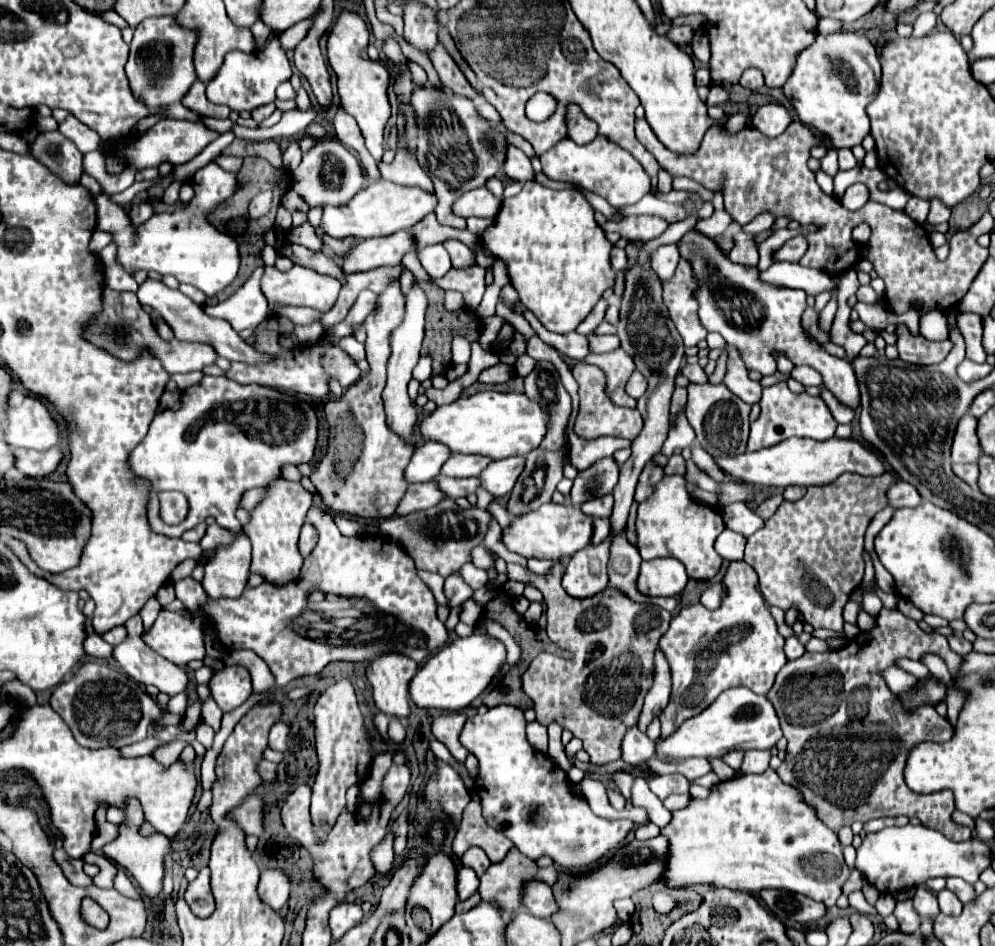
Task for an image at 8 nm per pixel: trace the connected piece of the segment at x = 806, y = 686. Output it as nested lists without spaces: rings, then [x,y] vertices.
[[[883,608],[875,618],[875,626],[861,632],[861,642],[849,640],[831,652],[805,652],[779,670],[767,694],[789,740],[787,758],[777,774],[785,784],[799,790],[803,800],[817,810],[817,818],[831,830],[839,832],[855,820],[865,824],[881,816],[915,816],[923,826],[939,830],[955,842],[969,840],[971,832],[951,820],[955,802],[951,790],[917,794],[903,780],[907,754],[917,742],[947,742],[953,736],[951,722],[939,716],[935,708],[907,710],[881,678],[881,670],[897,666],[901,658],[921,662],[925,654],[943,658],[957,680],[963,658],[949,648],[945,636],[927,634],[899,610]]]

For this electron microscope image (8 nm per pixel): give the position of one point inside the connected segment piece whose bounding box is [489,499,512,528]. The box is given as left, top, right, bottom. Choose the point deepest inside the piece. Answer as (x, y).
(504, 519)

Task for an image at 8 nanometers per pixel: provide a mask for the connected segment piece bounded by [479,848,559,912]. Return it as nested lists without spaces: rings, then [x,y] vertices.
[[[515,848],[509,850],[509,854],[501,862],[489,866],[489,870],[481,878],[479,894],[483,900],[495,902],[501,910],[513,912],[521,908],[525,884],[541,880],[553,886],[557,882],[557,874],[559,866],[553,864],[549,868],[539,868],[533,860],[529,860]]]

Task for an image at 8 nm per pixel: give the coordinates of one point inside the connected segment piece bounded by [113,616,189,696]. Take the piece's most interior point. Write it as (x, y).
(141, 663)

